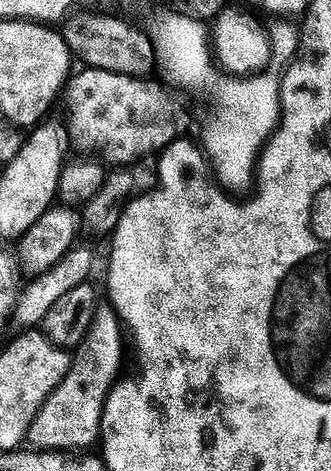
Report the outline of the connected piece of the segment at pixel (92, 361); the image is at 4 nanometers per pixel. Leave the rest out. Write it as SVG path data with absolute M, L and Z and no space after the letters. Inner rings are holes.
M102 304L96 309L94 320L90 324L90 332L84 338L84 343L75 351L71 368L67 376L58 384L58 388L46 400L46 404L38 412L34 424L30 428L26 442L29 447L39 451L51 450L53 452L84 452L87 446L92 446L101 441L100 421L104 415L104 399L108 396L108 391L112 389L117 381L120 368L120 360L124 356L124 342L126 346L126 336L122 331L122 323L117 317L111 305Z

